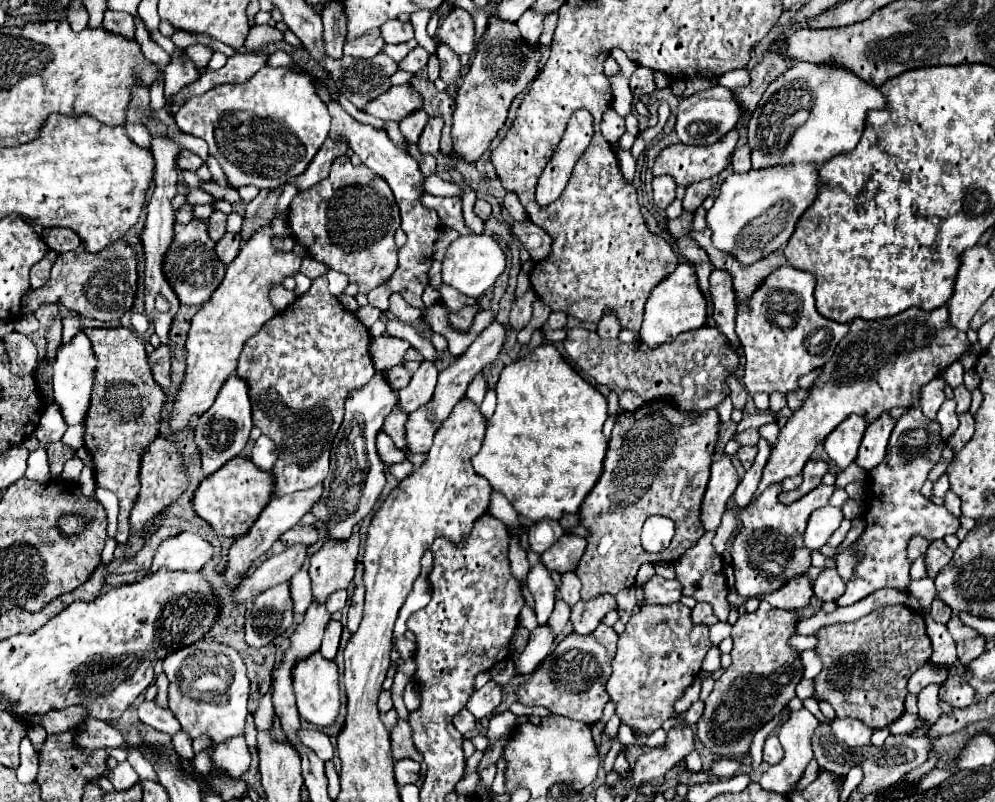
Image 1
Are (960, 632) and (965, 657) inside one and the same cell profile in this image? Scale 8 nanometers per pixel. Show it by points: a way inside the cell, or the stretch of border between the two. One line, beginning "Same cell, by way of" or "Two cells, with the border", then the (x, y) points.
Two cells, with the border (957, 642), (966, 639), (975, 639), (979, 636), (982, 636)

